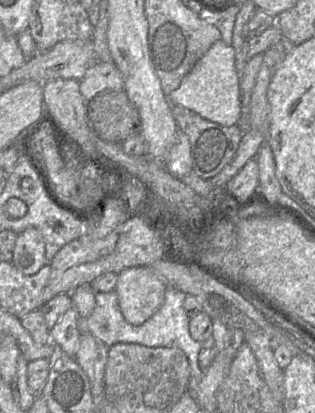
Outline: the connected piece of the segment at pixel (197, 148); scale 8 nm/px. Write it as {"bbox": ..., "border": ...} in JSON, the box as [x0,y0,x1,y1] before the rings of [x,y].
{"bbox":[172,106,244,179],"border":[[[173,106],[172,113],[178,128],[188,136],[194,174],[203,179],[211,179],[218,175],[231,162],[239,147],[244,134],[240,126],[222,126],[182,106]]]}

